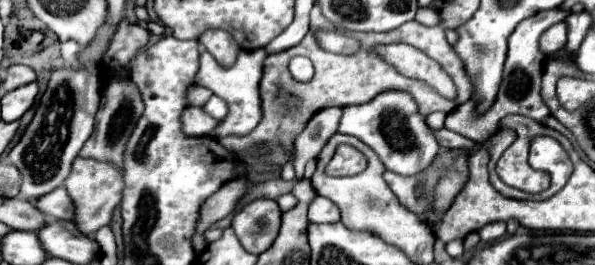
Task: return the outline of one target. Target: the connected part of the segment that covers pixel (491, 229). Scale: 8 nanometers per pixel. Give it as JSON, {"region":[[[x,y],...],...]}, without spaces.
{"region":[[[498,221],[498,223],[488,223],[488,225],[484,225],[484,229],[480,229],[478,231],[480,233],[480,239],[484,241],[484,243],[492,243],[492,241],[496,241],[496,239],[500,239],[502,235],[506,235],[506,223],[504,221]]]}

